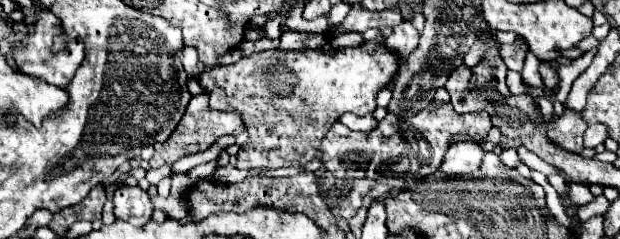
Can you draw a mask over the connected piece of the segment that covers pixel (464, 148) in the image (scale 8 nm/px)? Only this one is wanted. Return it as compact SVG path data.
M457 142L453 144L441 164L445 174L471 174L481 168L485 150L475 142Z

